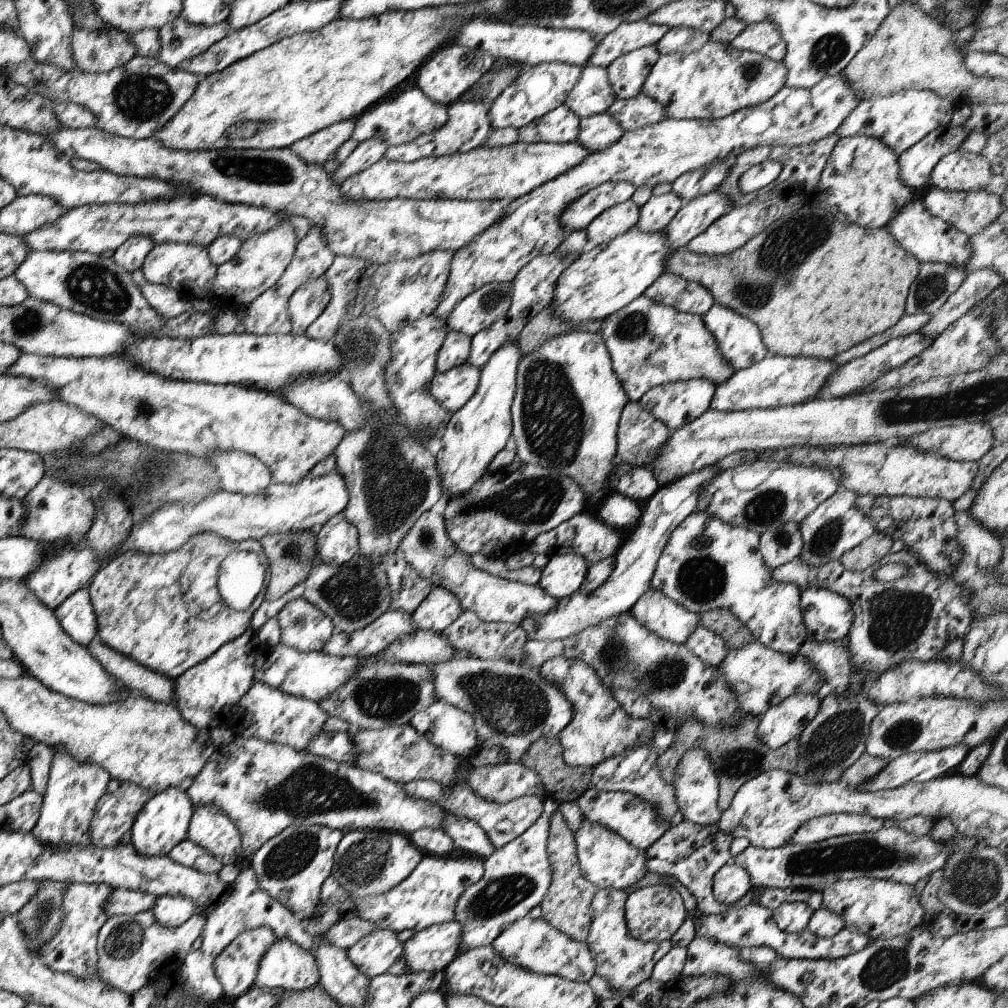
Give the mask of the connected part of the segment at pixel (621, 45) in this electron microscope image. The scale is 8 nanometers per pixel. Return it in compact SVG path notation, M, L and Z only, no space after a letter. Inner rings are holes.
M644 20L623 22L598 42L588 65L606 69L619 56L648 45L655 45L669 30L666 25L655 25Z

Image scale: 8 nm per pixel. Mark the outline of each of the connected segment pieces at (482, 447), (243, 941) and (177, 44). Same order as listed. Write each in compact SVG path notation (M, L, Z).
M517 338L505 342L480 368L479 385L472 398L460 410L452 413L449 423L442 430L442 445L436 456L436 466L441 478L441 496L447 502L456 495L468 492L475 482L488 473L495 454L506 446L511 437L511 406L521 358Z
M258 927L240 933L216 958L214 968L223 986L223 1000L233 1002L255 984L258 967L264 953L275 942L275 934L268 927Z
M179 16L159 29L161 49L157 59L162 64L177 67L183 60L208 50L212 43L222 40L230 32L232 28L227 20L202 26L192 24Z

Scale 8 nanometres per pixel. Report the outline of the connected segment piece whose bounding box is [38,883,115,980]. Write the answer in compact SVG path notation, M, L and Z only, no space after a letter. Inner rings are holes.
M70 883L65 889L61 904L62 926L53 939L49 939L39 951L38 956L53 971L75 974L88 980L97 976L97 938L102 925L110 918L105 909L111 892L115 888L107 884Z

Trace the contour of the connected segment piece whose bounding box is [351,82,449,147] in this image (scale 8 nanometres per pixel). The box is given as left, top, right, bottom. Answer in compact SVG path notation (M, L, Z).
M413 84L403 86L393 95L370 107L362 116L356 118L352 138L359 144L372 137L382 137L389 146L401 145L422 135L432 134L440 130L449 119L448 106L435 103Z

